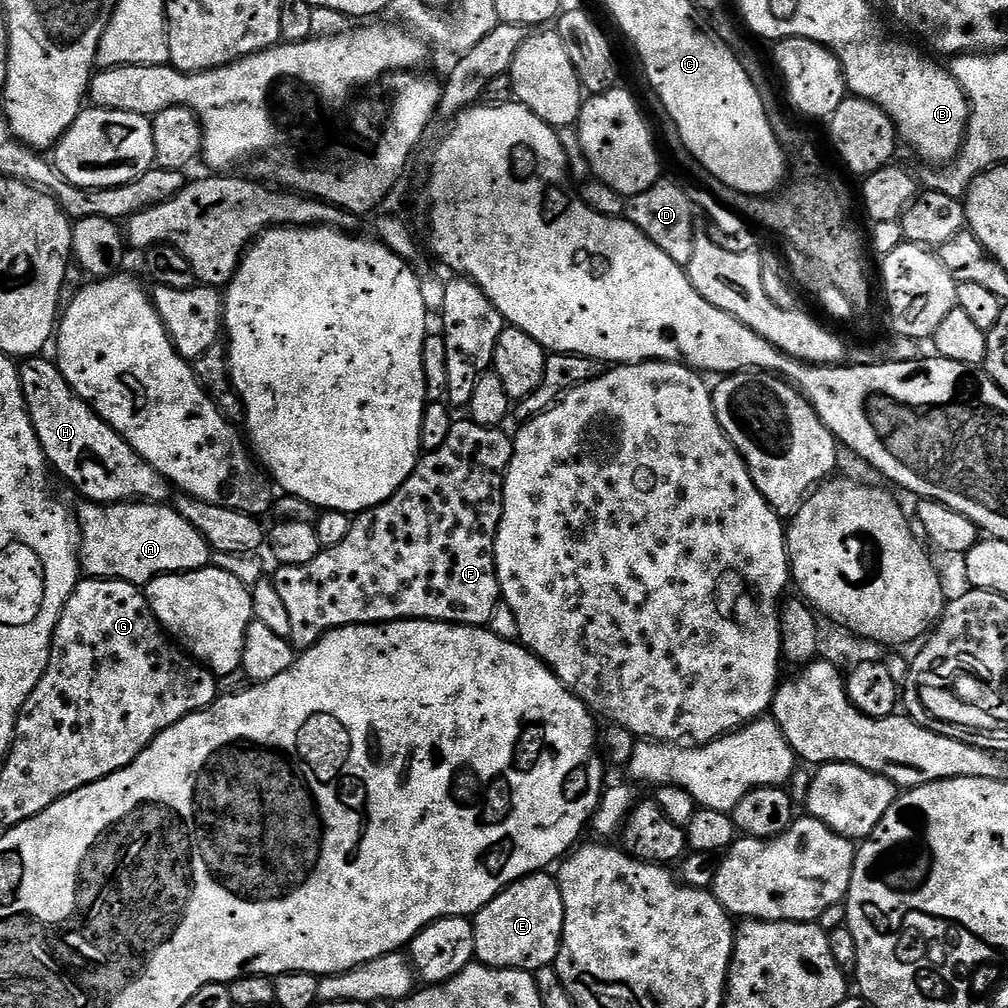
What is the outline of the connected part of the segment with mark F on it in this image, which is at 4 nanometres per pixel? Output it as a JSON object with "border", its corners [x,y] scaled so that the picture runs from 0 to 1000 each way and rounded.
{"border":[[[467,415],[453,416],[449,420],[446,431],[442,435],[442,438],[438,438],[438,442],[435,442],[435,446],[430,448],[421,448],[417,455],[413,457],[413,465],[407,470],[407,474],[403,474],[403,478],[393,489],[383,498],[379,498],[374,504],[365,504],[361,508],[356,509],[350,515],[347,522],[347,530],[343,530],[343,534],[339,534],[339,538],[335,538],[335,542],[323,544],[317,547],[315,554],[312,554],[312,558],[304,558],[300,562],[288,562],[287,560],[275,563],[274,568],[268,571],[270,580],[276,585],[276,590],[280,592],[280,597],[284,601],[284,606],[288,612],[288,638],[291,644],[301,645],[312,641],[323,628],[329,627],[332,623],[342,623],[348,619],[386,619],[389,615],[434,615],[439,619],[466,619],[469,621],[484,621],[487,620],[488,610],[492,604],[492,600],[497,598],[496,578],[494,577],[494,569],[492,568],[492,531],[496,525],[496,515],[500,509],[500,472],[504,469],[504,459],[508,453],[508,437],[496,425],[483,425],[482,423],[474,423]]]}

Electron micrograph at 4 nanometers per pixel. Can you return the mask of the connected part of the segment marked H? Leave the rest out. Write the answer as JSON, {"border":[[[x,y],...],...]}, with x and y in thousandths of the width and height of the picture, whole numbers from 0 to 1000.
{"border":[[[28,355],[19,362],[20,367],[20,382],[22,383],[22,391],[24,392],[24,398],[26,399],[26,407],[30,411],[30,419],[34,423],[34,431],[38,431],[38,438],[42,442],[44,447],[44,453],[48,455],[49,461],[54,465],[57,473],[64,472],[77,487],[83,491],[84,497],[93,500],[121,500],[124,498],[163,498],[168,495],[169,481],[158,468],[152,466],[147,459],[145,459],[140,452],[132,446],[132,444],[116,431],[109,422],[105,420],[100,413],[91,405],[91,402],[86,397],[81,396],[75,392],[75,389],[65,379],[65,375],[61,371],[59,364],[51,356],[44,357],[45,355]]]}

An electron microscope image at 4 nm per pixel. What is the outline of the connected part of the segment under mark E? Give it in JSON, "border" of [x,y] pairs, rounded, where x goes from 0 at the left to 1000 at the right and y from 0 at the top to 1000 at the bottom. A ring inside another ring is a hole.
{"border":[[[543,864],[529,865],[527,869],[519,869],[516,873],[511,873],[506,880],[499,881],[485,897],[478,899],[476,904],[471,906],[468,922],[471,951],[477,956],[487,960],[512,960],[515,964],[529,966],[536,960],[549,959],[554,950],[560,922],[558,887],[555,879],[552,878],[551,868]]]}

